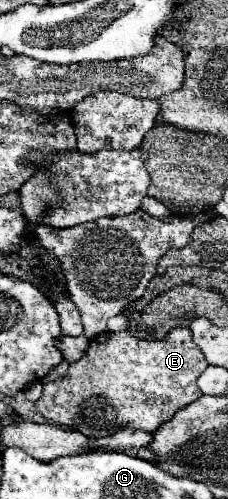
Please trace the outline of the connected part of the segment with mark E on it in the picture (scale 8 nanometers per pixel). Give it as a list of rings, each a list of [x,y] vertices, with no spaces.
[[[176,327],[160,341],[138,339],[130,335],[130,331],[106,331],[90,341],[86,355],[70,365],[64,379],[56,383],[44,383],[44,391],[36,401],[36,407],[48,421],[82,431],[88,437],[106,437],[122,427],[136,427],[146,433],[154,433],[162,423],[172,419],[178,409],[202,397],[196,379],[206,367],[208,363],[202,351],[198,351],[198,345],[192,341],[188,327]]]

